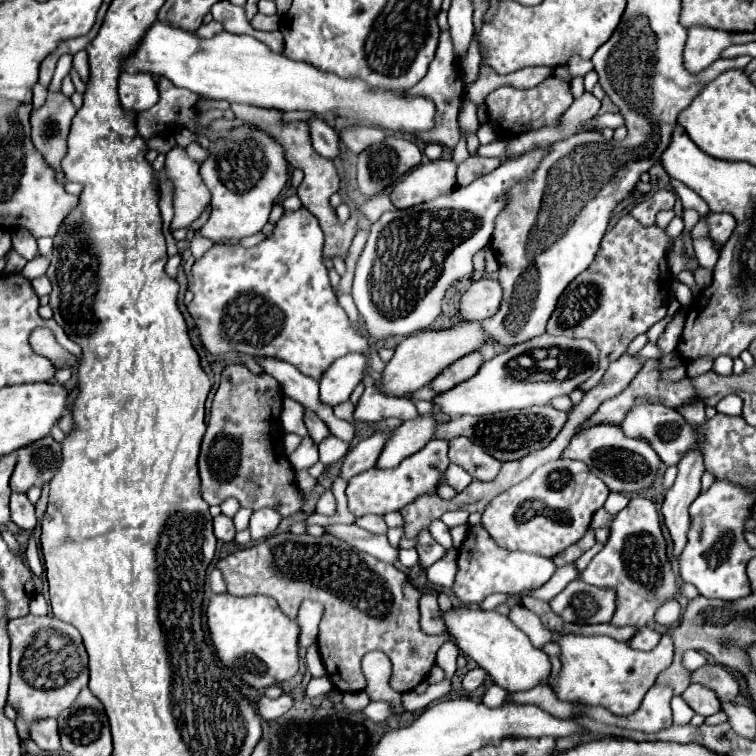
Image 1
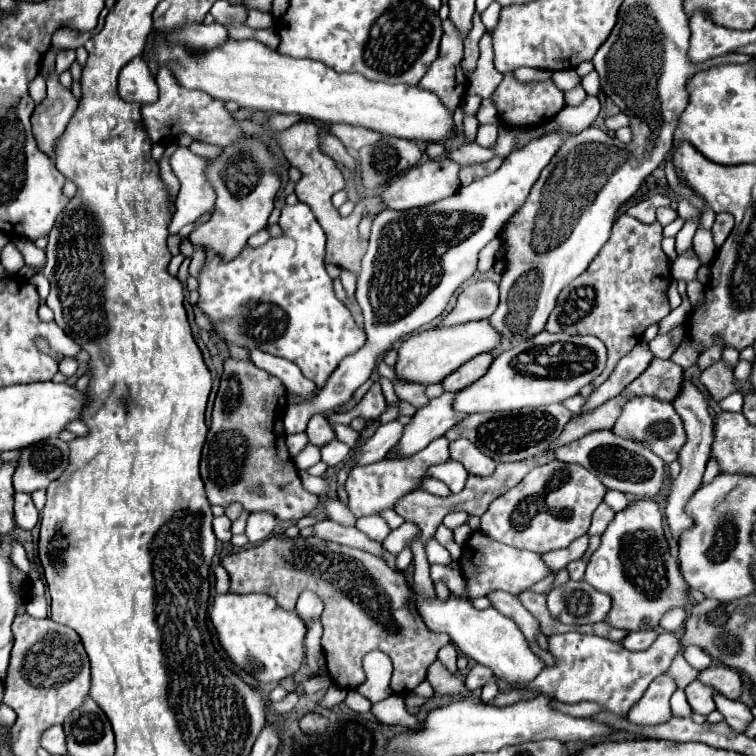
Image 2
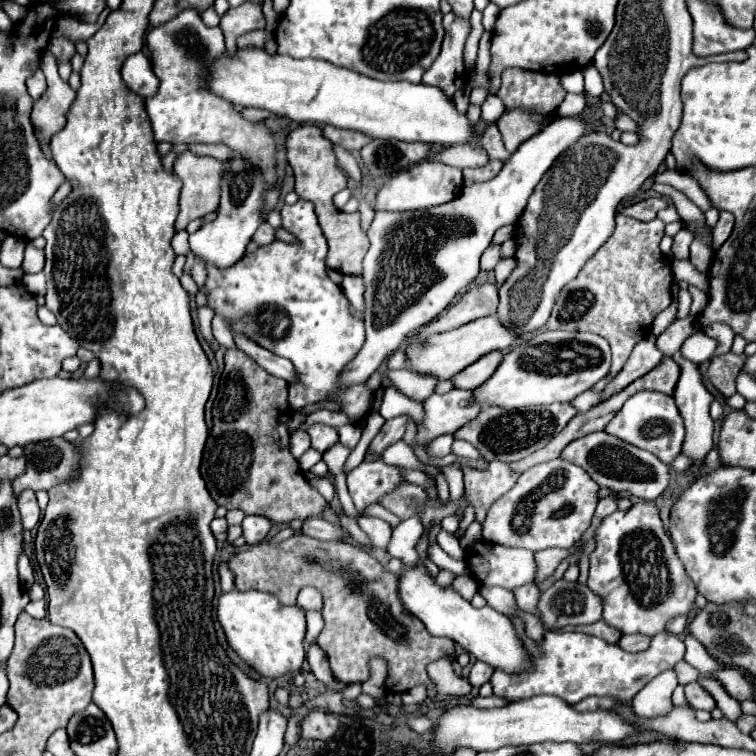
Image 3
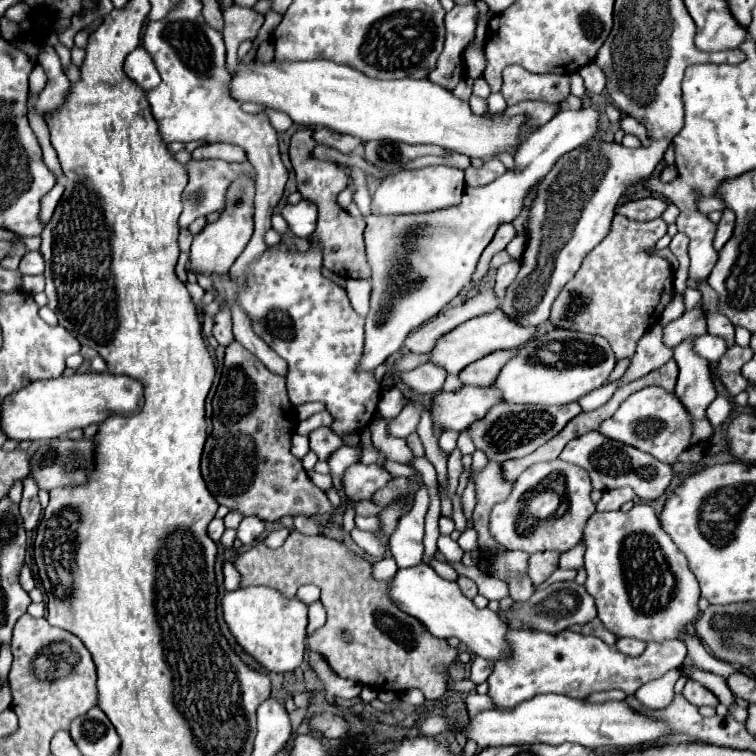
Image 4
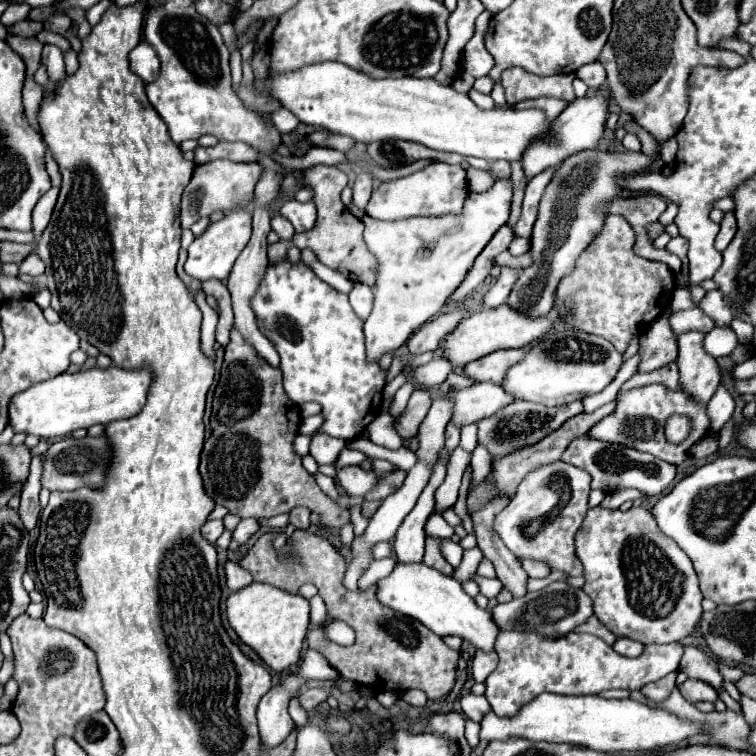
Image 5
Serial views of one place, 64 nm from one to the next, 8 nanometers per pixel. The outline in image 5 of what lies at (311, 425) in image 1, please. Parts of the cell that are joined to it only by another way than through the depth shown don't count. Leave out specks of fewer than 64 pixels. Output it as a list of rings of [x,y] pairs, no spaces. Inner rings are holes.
[[[314,434],[312,444],[310,444],[310,454],[314,456],[318,464],[334,464],[344,446],[346,446],[344,440],[324,436],[324,434]]]

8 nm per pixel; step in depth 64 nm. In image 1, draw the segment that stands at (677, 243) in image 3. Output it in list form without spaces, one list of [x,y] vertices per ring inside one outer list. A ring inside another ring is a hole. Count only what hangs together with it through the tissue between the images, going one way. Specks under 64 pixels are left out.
[[[688,208],[684,214],[682,214],[682,218],[684,218],[684,230],[682,230],[682,234],[680,234],[680,238],[686,238],[686,236],[690,236],[690,232],[692,232],[692,228],[698,224],[698,220],[700,220],[700,216],[698,216],[698,212],[696,210],[692,210],[692,208]]]

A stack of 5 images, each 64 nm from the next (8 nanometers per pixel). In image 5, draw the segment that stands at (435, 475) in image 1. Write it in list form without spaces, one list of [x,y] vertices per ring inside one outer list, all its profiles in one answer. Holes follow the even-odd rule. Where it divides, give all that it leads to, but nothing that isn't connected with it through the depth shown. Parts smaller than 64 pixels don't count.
[[[450,422],[446,428],[446,450],[452,452],[458,446],[458,442],[460,442],[460,426]],[[344,466],[338,470],[338,480],[346,494],[364,496],[376,484],[378,476],[372,470],[364,472],[360,466]]]

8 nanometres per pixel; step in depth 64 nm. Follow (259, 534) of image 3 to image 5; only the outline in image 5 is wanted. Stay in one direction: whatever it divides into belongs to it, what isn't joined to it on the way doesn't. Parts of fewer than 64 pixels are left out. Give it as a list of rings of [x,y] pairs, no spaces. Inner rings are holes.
[[[244,518],[244,520],[240,520],[240,524],[238,524],[238,528],[234,530],[234,534],[232,534],[232,538],[238,542],[238,544],[246,544],[248,542],[248,538],[254,534],[254,532],[258,532],[258,520],[256,518]]]

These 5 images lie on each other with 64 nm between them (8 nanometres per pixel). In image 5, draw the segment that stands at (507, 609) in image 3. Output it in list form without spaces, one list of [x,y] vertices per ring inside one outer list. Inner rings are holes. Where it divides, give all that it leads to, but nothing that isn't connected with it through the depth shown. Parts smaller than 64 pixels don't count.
[[[474,576],[474,580],[480,584],[480,592],[486,596],[486,598],[496,598],[498,596],[498,590],[502,588],[500,580],[498,578],[482,578],[482,576]]]

